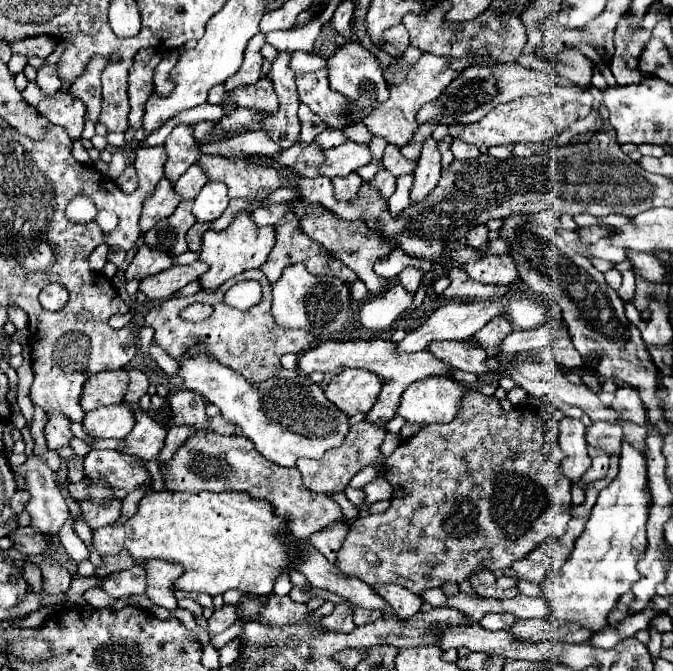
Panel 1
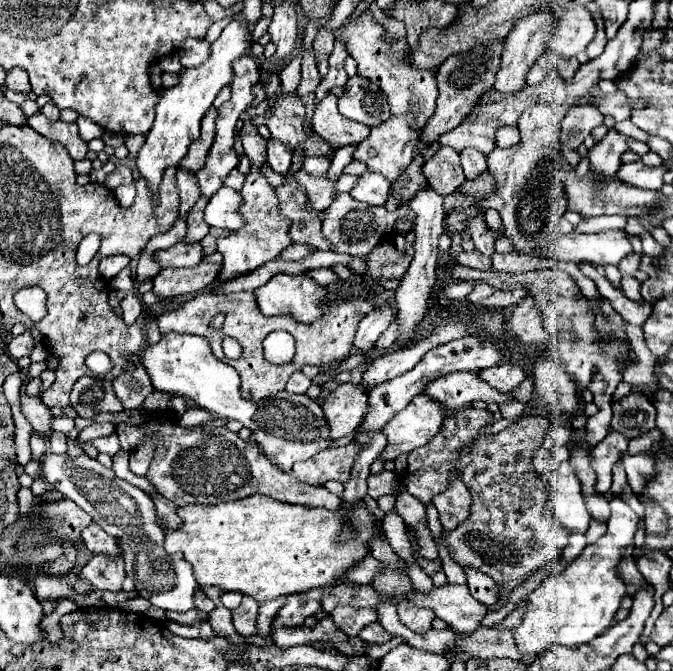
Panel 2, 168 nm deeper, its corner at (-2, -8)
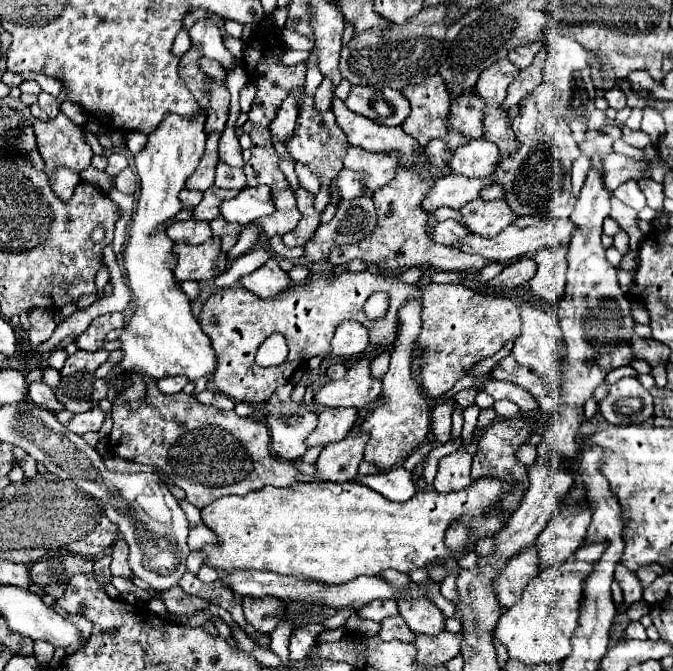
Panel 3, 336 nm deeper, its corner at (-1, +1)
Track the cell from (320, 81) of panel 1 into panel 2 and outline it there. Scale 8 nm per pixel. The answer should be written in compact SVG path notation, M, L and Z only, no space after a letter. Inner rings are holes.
M328 94L324 100L318 102L312 118L312 128L322 140L332 144L332 148L340 148L346 144L360 144L370 134L370 128L366 124L352 122L340 116L336 100L338 98L334 94Z

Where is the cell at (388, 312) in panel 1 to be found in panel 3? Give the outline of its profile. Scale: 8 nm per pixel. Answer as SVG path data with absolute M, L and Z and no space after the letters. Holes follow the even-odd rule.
M343 321L331 339L331 359L359 357L369 345L369 333L361 323Z

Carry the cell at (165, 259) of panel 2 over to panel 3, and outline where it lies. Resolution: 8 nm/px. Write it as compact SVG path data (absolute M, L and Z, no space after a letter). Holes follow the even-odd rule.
M189 219L189 221L177 221L167 229L167 235L171 235L171 239L177 241L187 241L191 245L201 245L211 237L211 227L209 223L197 221L197 219Z

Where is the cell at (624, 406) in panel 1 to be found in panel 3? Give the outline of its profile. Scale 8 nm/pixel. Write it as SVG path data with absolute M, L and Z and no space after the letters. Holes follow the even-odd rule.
M635 377L619 379L609 389L609 395L601 403L599 403L599 413L601 415L605 413L603 417L611 425L641 425L653 415L653 397ZM637 411L645 413L645 415L639 415L639 423L625 423L627 415L635 415Z

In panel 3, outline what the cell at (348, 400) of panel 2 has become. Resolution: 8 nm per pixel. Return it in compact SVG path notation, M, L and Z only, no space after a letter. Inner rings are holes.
M323 409L319 413L319 425L307 437L307 449L315 445L329 445L345 439L357 421L355 409Z

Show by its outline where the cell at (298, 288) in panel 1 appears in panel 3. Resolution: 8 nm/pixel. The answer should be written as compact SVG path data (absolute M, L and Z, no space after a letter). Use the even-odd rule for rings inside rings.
M269 257L259 269L255 269L253 273L241 277L241 279L239 279L239 285L245 287L245 289L249 289L251 293L255 293L255 295L261 297L261 299L267 299L267 297L277 295L277 293L281 293L283 289L291 287L293 283L289 281L287 273L279 269L277 259Z

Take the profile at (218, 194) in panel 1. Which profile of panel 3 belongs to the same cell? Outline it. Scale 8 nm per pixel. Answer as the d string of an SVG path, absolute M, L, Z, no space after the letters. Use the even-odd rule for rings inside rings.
M267 185L245 187L237 197L221 203L221 215L227 221L239 223L239 225L249 225L251 221L271 215L273 211L275 211L275 205L271 199L271 189Z

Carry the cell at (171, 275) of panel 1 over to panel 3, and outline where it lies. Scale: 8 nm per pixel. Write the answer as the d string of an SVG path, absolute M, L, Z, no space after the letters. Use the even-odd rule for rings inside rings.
M211 237L203 245L177 243L177 267L173 271L177 281L207 281L227 269L227 255L221 251L221 239Z

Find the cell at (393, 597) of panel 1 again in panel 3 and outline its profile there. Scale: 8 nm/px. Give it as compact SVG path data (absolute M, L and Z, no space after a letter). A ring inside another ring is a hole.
M401 599L399 613L417 635L439 635L445 631L445 617L429 599Z

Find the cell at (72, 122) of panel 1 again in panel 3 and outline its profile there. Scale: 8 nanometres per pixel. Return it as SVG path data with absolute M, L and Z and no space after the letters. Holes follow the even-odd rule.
M63 113L47 123L37 119L33 127L39 153L47 165L47 175L51 175L57 167L67 167L75 173L81 173L91 165L91 147L85 143L81 129L75 127Z

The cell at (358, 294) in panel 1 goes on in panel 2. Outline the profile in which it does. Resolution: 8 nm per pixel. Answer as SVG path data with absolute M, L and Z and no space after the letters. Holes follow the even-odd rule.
M318 268L318 270L308 270L308 274L320 284L320 286L330 286L330 284L340 284L342 280L338 278L338 274L330 268Z

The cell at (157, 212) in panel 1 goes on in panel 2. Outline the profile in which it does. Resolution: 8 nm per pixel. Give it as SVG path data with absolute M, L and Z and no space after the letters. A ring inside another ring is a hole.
M184 170L176 172L176 188L178 188L178 196L180 196L178 220L182 220L190 212L194 202L200 198L200 188L196 184L194 174L192 172L184 172Z

